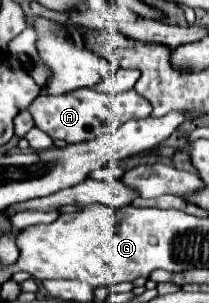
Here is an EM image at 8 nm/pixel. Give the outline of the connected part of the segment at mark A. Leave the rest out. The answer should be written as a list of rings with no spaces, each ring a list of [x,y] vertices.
[[[76,89],[66,95],[58,95],[58,97],[38,95],[38,99],[28,107],[28,111],[34,117],[36,127],[42,129],[48,137],[62,139],[66,143],[82,143],[82,141],[96,139],[104,133],[112,133],[130,119],[150,117],[152,105],[136,91],[108,95],[108,93],[102,93],[96,89]]]

